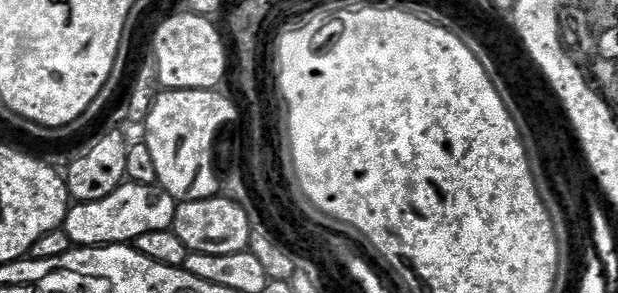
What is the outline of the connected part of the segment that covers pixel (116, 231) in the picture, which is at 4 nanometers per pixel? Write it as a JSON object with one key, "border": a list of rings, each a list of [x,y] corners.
{"border":[[[123,183],[112,195],[96,199],[96,203],[79,201],[66,210],[64,234],[74,247],[99,245],[124,245],[148,235],[148,231],[164,231],[171,228],[178,202],[158,185]]]}

